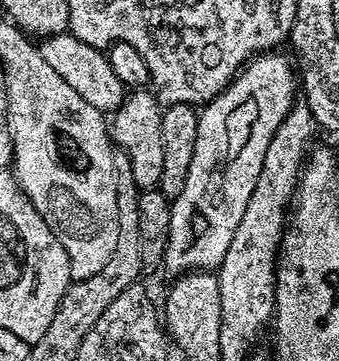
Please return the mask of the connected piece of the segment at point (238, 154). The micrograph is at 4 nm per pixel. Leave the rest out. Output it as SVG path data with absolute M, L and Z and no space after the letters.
M260 54L248 60L226 90L202 105L197 126L197 146L193 146L189 175L185 178L181 194L171 201L169 238L162 267L162 271L168 272L171 278L178 278L188 270L218 269L229 250L229 242L233 242L233 234L245 214L245 206L249 206L253 186L257 186L257 178L261 178L261 166L265 162L269 142L273 142L273 134L277 134L281 122L297 100L296 69L292 61L290 64L285 57L275 55L279 54Z

